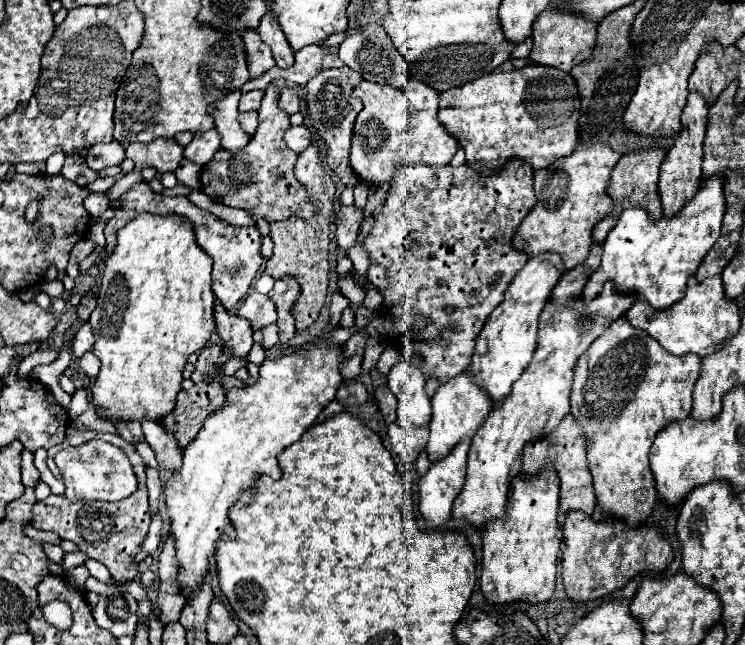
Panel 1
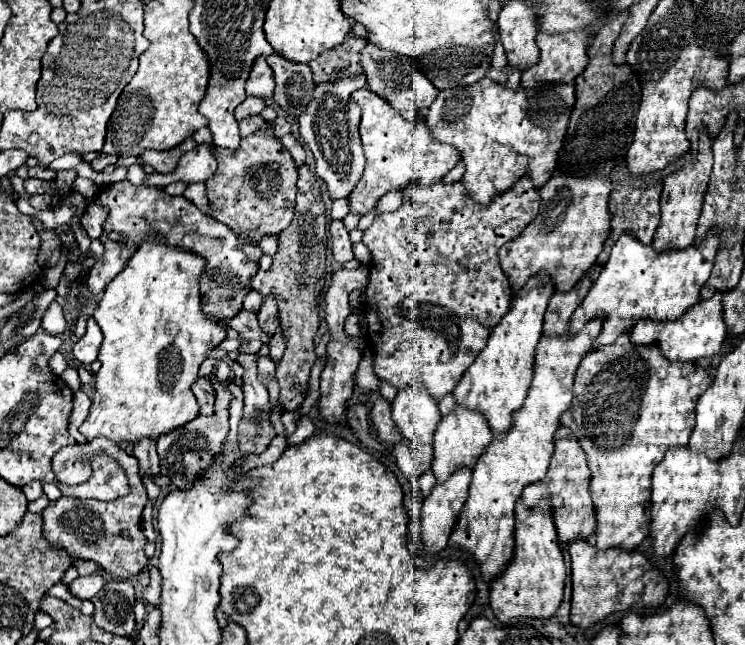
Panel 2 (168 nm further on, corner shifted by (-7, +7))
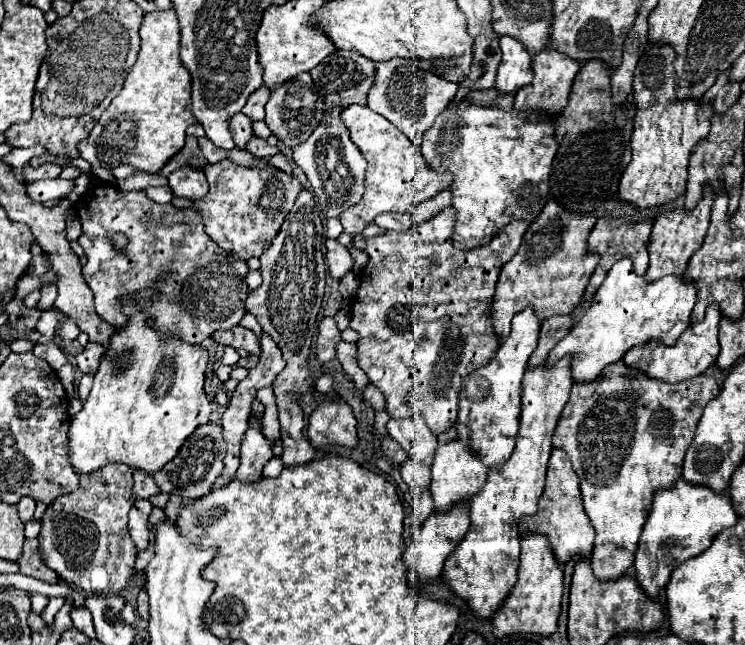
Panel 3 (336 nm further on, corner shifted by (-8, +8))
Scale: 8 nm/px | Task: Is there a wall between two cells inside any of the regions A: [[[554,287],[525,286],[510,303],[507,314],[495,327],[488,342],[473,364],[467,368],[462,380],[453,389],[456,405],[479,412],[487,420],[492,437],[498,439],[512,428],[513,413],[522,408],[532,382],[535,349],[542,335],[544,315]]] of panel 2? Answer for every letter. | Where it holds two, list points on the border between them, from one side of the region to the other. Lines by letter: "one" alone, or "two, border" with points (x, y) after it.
A: one

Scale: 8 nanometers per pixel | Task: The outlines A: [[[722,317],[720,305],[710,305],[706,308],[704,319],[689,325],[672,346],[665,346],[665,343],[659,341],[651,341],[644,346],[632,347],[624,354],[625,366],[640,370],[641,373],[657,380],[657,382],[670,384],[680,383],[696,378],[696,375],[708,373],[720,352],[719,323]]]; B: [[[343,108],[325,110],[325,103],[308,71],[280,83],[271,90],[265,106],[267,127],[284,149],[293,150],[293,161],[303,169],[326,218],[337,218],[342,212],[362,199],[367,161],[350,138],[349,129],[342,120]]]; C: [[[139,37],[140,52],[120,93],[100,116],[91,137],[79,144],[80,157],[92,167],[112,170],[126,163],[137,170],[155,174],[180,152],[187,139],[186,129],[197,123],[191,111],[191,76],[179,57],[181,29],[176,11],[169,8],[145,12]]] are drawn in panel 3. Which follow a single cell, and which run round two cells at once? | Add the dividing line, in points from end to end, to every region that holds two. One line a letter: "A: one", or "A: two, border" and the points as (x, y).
A: one
B: two, border (325, 110), (313, 131), (293, 149)
C: one

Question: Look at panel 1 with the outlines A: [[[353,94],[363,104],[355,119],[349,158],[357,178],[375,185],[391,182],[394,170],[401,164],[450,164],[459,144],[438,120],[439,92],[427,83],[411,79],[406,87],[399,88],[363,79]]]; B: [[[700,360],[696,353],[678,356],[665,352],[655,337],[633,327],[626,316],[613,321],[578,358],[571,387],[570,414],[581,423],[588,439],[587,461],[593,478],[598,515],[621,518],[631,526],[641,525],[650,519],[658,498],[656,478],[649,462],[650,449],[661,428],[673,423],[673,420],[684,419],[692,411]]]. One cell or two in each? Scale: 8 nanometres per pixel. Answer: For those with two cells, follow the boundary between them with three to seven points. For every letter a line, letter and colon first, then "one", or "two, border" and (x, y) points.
A: one
B: one

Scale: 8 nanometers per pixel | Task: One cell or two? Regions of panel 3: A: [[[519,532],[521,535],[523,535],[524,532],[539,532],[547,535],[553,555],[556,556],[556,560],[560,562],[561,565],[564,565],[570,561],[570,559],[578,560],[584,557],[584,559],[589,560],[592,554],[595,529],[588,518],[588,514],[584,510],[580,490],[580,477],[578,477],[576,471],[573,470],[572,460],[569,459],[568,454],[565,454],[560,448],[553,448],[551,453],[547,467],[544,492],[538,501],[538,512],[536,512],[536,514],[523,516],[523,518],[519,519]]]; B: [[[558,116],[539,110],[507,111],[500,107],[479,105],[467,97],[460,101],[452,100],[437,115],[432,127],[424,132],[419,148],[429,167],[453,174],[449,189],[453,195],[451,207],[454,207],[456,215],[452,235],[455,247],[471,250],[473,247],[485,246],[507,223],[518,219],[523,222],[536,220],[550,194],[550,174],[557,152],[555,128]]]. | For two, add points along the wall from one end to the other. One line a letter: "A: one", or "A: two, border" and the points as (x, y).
A: one
B: one

